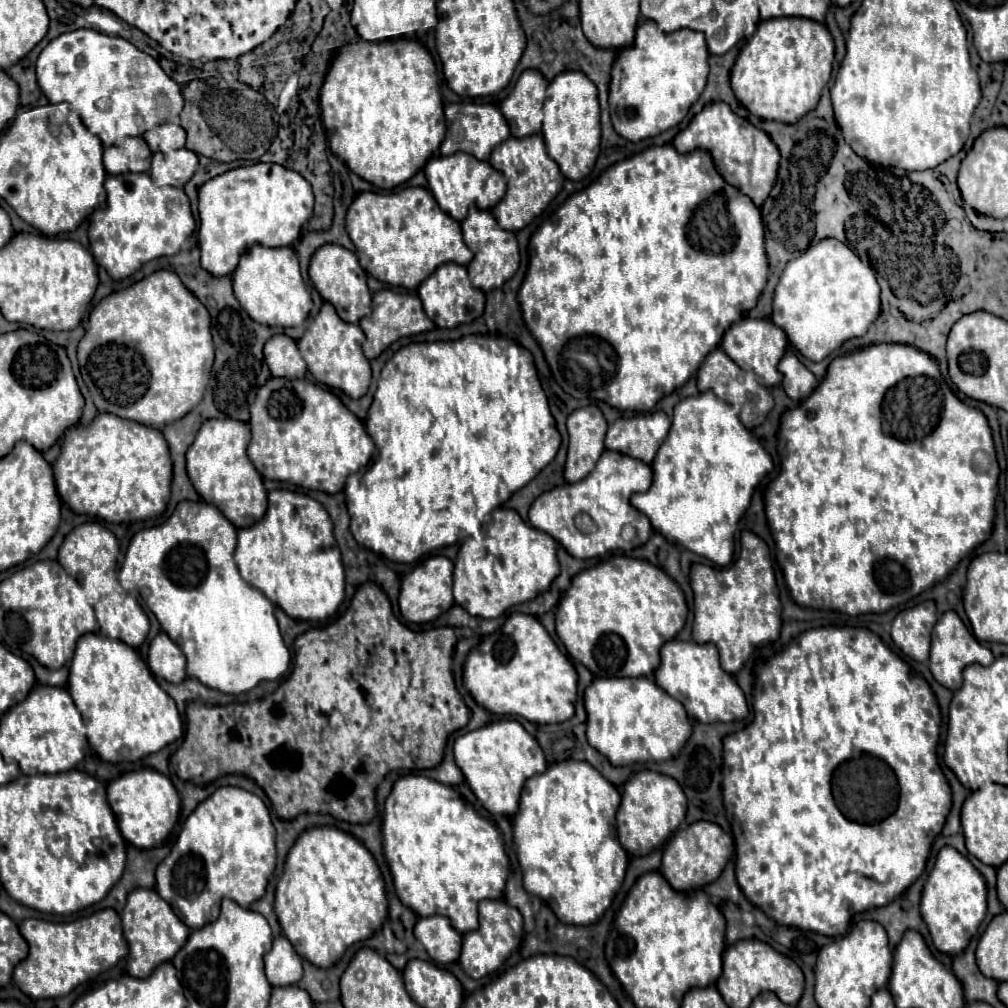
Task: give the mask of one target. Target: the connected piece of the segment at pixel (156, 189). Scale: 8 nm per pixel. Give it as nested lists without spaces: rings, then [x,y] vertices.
[[[125,172],[109,174],[105,190],[105,206],[91,214],[89,246],[97,264],[103,266],[115,280],[131,276],[155,258],[179,254],[183,242],[195,230],[191,202],[183,188],[159,184],[147,172]]]

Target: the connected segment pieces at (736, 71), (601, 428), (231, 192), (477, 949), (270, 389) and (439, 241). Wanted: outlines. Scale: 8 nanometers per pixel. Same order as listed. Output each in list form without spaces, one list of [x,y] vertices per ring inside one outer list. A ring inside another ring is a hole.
[[[769,18],[761,20],[757,24],[757,30],[753,36],[745,42],[741,48],[733,70],[731,70],[731,88],[735,96],[741,100],[749,112],[753,112],[759,118],[765,120],[777,120],[785,124],[795,124],[805,112],[813,110],[817,106],[817,100],[821,98],[821,90],[831,78],[835,62],[835,42],[829,34],[827,26],[809,20],[809,18]]]
[[[583,406],[569,414],[567,418],[569,432],[569,452],[565,466],[565,480],[577,482],[583,480],[597,464],[599,456],[605,450],[605,432],[607,420],[599,406]]]
[[[257,162],[219,174],[199,188],[201,266],[215,276],[223,276],[237,268],[243,252],[255,242],[271,248],[291,246],[311,214],[311,184],[285,166]]]
[[[481,900],[479,928],[463,934],[463,948],[459,962],[465,974],[477,980],[497,970],[503,964],[503,960],[521,944],[521,938],[523,938],[523,916],[517,908],[509,906],[505,900]]]
[[[269,378],[249,408],[251,442],[247,456],[263,478],[335,494],[351,472],[365,466],[375,444],[361,420],[327,388],[307,378]]]
[[[403,188],[399,192],[391,194],[377,194],[377,192],[359,192],[353,204],[347,210],[347,234],[355,244],[355,254],[359,258],[359,264],[363,270],[391,286],[403,286],[403,288],[417,288],[425,276],[433,272],[439,264],[455,262],[455,264],[467,264],[473,258],[473,252],[469,252],[467,244],[461,236],[461,224],[453,220],[447,212],[443,212],[433,198],[429,188]]]

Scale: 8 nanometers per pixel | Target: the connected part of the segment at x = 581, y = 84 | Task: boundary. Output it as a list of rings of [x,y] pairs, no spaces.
[[[561,72],[559,76],[555,76],[553,82],[547,81],[545,100],[543,100],[543,122],[541,122],[541,132],[533,132],[533,134],[535,133],[543,134],[543,138],[545,138],[545,146],[547,146],[547,152],[549,152],[549,156],[559,164],[563,176],[567,176],[567,178],[571,178],[571,180],[581,180],[581,178],[585,178],[585,176],[593,170],[595,160],[597,160],[597,154],[599,154],[599,138],[601,138],[601,130],[599,130],[599,100],[597,100],[597,86],[595,86],[595,84],[593,84],[593,82],[591,82],[583,72]]]

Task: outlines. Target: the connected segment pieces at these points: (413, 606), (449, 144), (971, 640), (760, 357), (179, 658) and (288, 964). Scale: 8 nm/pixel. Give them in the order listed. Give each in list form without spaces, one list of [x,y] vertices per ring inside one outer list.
[[[429,556],[419,562],[401,584],[399,608],[409,622],[429,622],[453,606],[453,562],[447,556]]]
[[[477,102],[447,104],[445,118],[447,118],[447,134],[445,134],[445,140],[441,142],[443,156],[449,156],[453,152],[469,152],[479,160],[487,160],[489,152],[497,144],[501,144],[501,140],[507,140],[511,136],[505,116],[493,104],[477,104]]]
[[[945,612],[939,622],[933,628],[933,636],[931,636],[931,660],[929,660],[929,668],[931,674],[935,676],[935,680],[939,684],[943,684],[949,690],[957,690],[961,688],[961,672],[965,666],[969,664],[981,664],[981,666],[989,666],[993,662],[993,652],[983,646],[963,624],[963,620],[953,612]]]
[[[741,318],[739,322],[735,322],[733,326],[729,326],[725,330],[721,348],[725,350],[725,354],[739,364],[745,370],[751,370],[757,376],[757,382],[771,388],[781,384],[781,372],[777,370],[777,364],[781,360],[781,356],[785,354],[787,348],[787,334],[783,328],[779,328],[777,324],[773,324],[773,320],[765,318],[765,320],[755,320],[755,318]]]
[[[159,632],[151,640],[147,664],[157,678],[163,678],[173,684],[181,682],[187,676],[185,674],[185,654],[165,632]]]
[[[285,936],[275,938],[271,952],[265,956],[265,974],[271,986],[295,984],[301,978],[301,956],[293,950]]]

